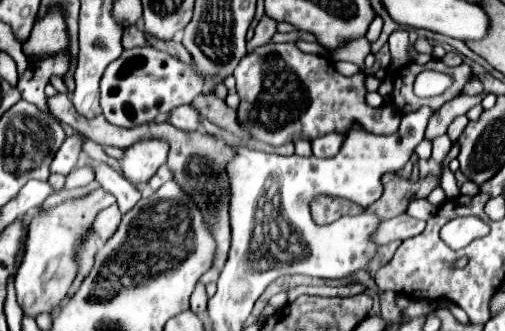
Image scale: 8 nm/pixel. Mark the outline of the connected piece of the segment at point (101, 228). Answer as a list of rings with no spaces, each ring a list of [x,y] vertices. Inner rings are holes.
[[[106,209],[106,211],[102,211],[102,213],[96,217],[96,221],[94,221],[94,231],[100,235],[102,241],[106,241],[106,239],[110,239],[110,235],[116,231],[118,223],[120,223],[120,217],[116,217],[116,211],[114,211],[114,209]]]

